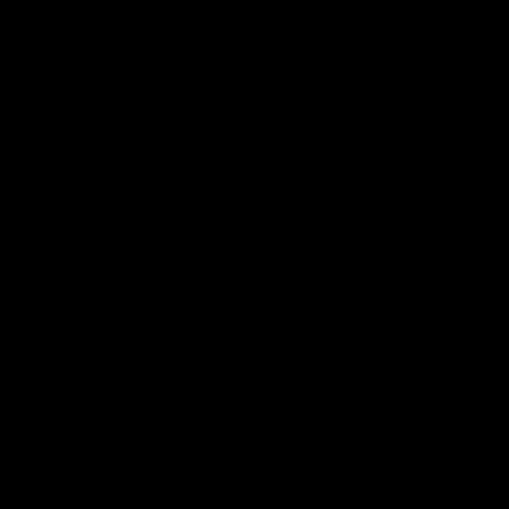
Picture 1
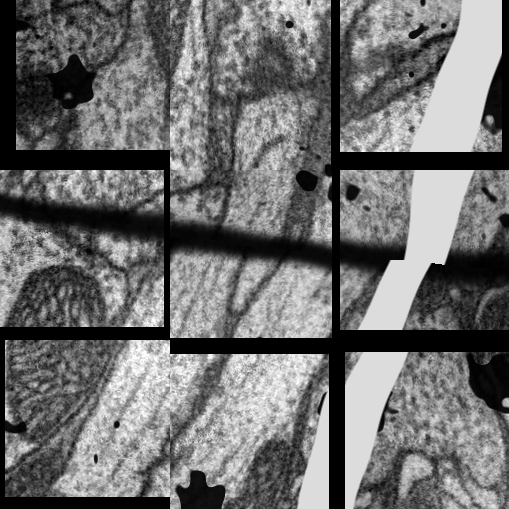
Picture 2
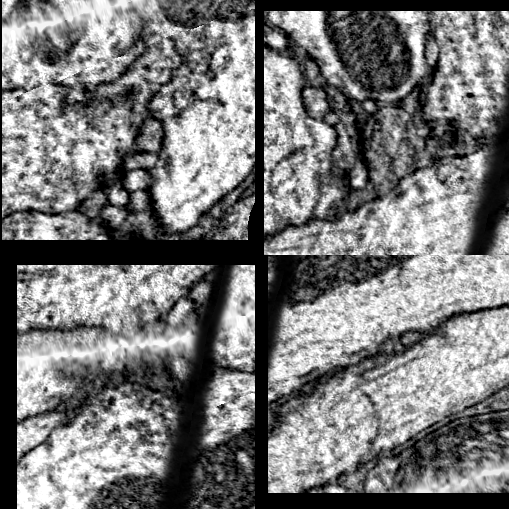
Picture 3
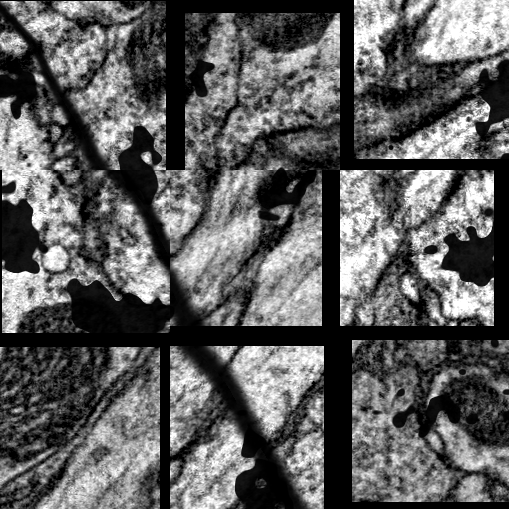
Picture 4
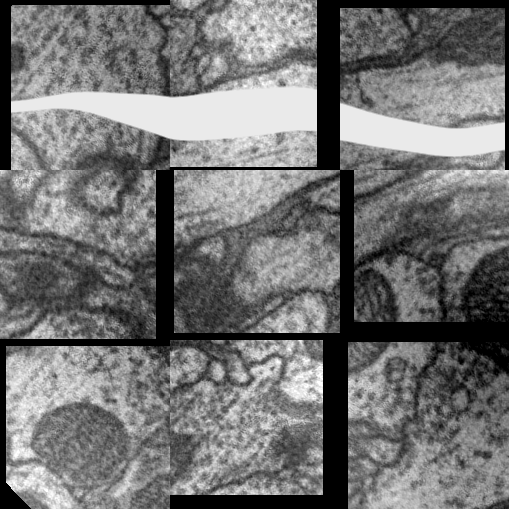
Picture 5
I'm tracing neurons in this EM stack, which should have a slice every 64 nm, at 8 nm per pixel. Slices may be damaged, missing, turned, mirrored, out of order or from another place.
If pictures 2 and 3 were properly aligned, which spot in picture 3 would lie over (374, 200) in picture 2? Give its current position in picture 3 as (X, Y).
(134, 272)

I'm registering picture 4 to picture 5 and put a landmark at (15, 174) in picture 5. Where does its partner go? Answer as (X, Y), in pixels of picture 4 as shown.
(497, 141)

